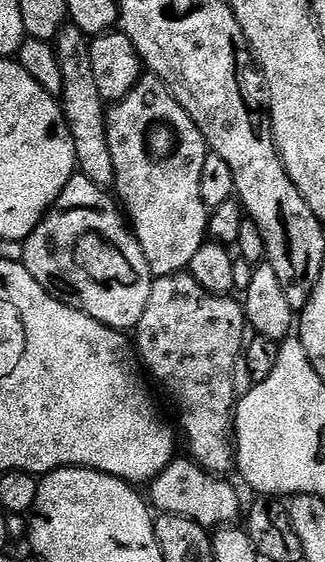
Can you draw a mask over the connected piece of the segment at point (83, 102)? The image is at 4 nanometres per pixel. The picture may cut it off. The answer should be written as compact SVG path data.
M72 24L62 26L58 32L55 49L59 69L63 72L63 92L59 101L69 125L71 140L75 140L77 170L87 175L95 185L109 188L115 180L115 164L111 161L111 148L107 148L107 103L99 96L99 88L95 88L95 71L91 68L89 51L90 41L90 35Z

